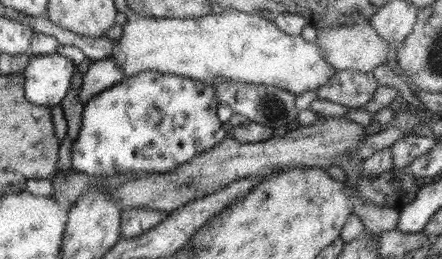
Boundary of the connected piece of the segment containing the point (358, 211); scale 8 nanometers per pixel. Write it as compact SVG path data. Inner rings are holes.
M357 198L352 205L352 214L359 216L365 230L371 233L393 231L399 224L399 211L395 207L381 207L374 202Z

